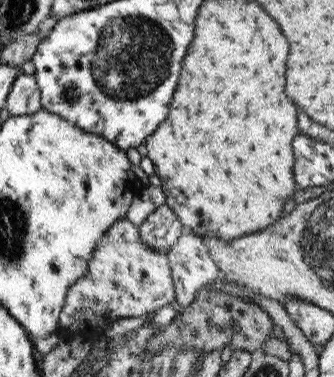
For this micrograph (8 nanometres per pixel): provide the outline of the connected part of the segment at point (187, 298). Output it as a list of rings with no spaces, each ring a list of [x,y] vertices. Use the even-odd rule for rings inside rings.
[[[188,233],[179,235],[166,251],[170,266],[174,298],[180,306],[188,306],[200,288],[221,280],[218,266],[208,254],[201,237]]]

